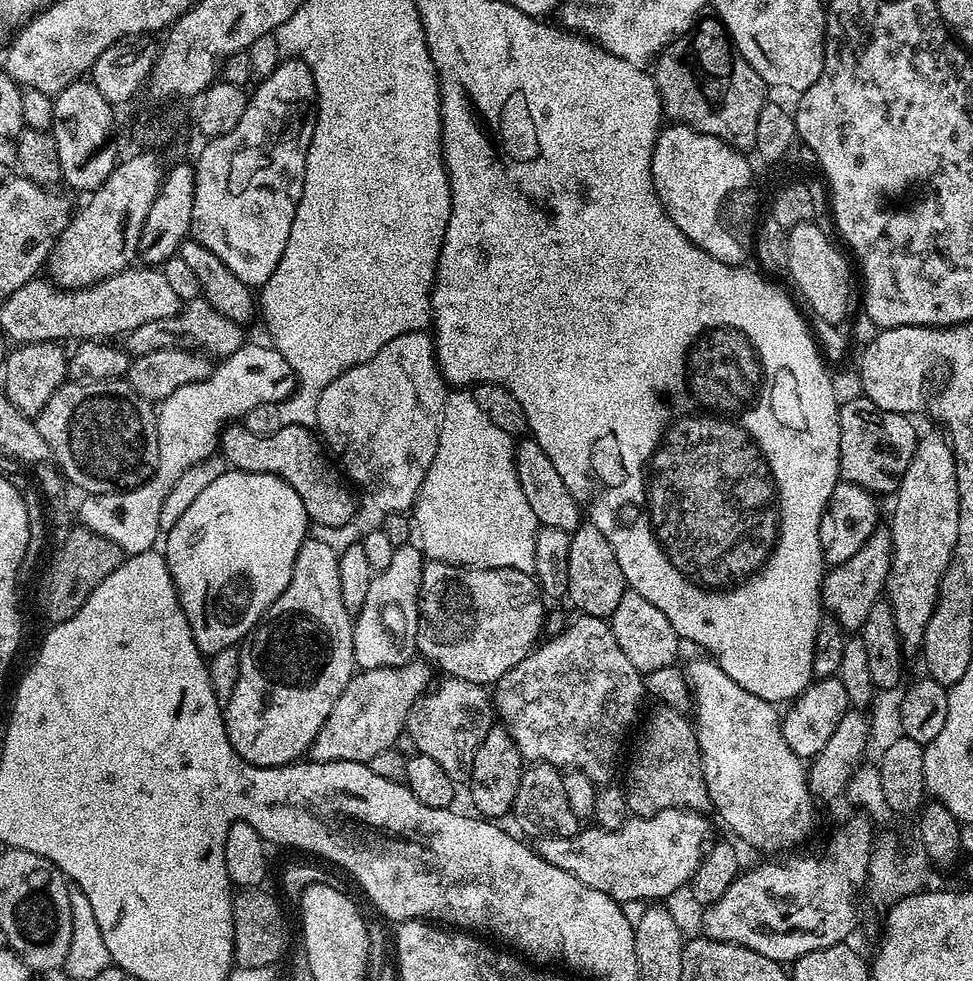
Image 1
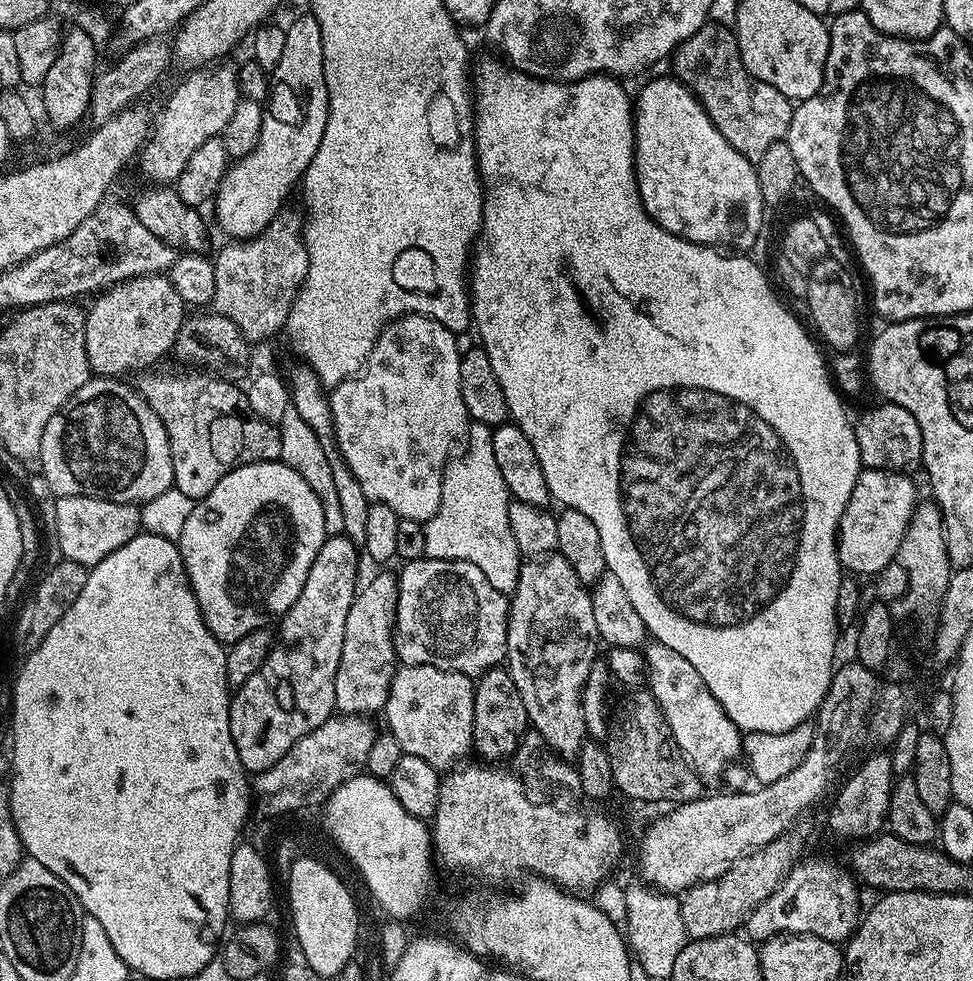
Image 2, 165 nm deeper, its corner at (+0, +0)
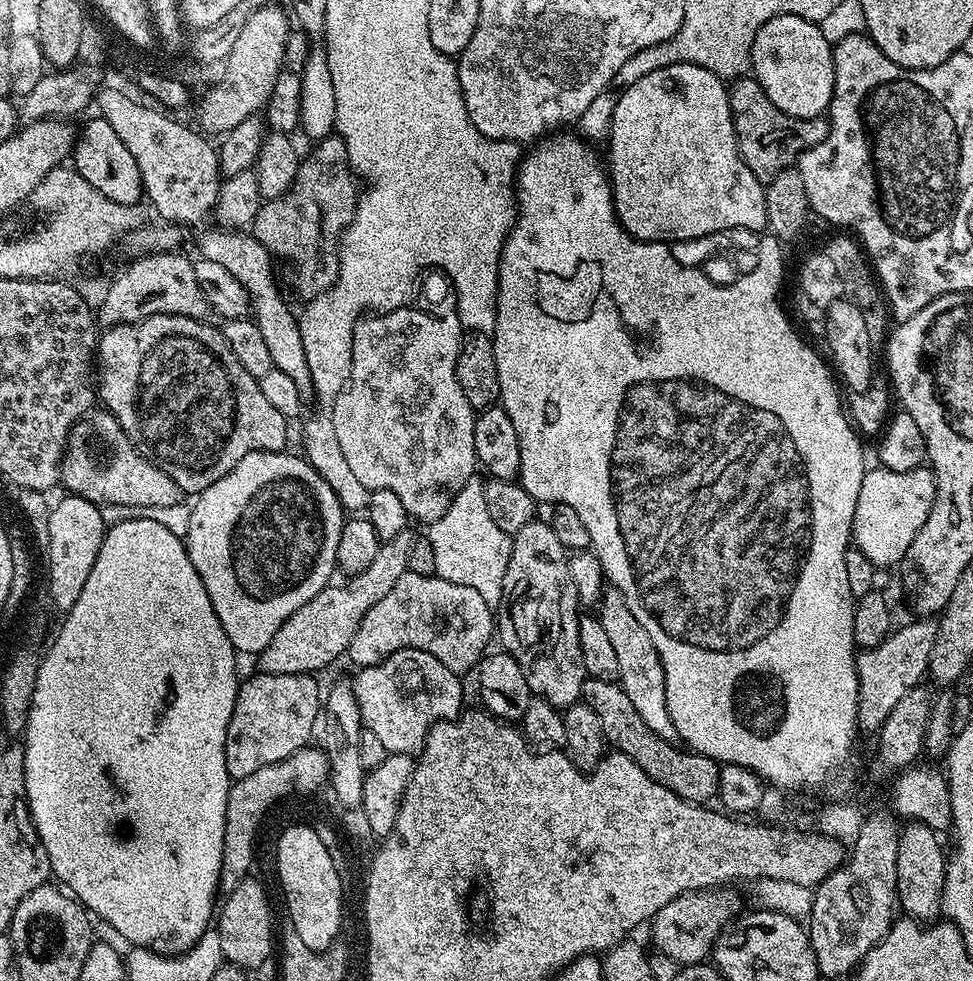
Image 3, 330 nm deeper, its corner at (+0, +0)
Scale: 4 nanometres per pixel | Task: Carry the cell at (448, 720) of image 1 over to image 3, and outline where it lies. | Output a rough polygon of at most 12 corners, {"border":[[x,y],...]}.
{"border":[[403,648],[357,671],[364,727],[415,757],[465,711],[461,677]]}

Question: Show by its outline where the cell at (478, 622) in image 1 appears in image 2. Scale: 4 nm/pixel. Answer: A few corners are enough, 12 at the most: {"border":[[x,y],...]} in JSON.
{"border":[[461,560],[398,572],[401,665],[505,663],[509,597]]}

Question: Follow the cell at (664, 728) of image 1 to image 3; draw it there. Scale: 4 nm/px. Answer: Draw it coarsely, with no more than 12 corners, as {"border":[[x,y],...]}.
{"border":[[585,679],[605,741],[695,804],[719,793],[721,765],[679,752],[642,722],[619,683]]}

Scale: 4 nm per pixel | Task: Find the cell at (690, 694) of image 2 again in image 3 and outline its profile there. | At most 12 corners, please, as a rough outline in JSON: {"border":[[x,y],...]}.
{"border":[[601,595],[598,619],[618,654],[619,685],[642,722],[677,739],[664,663],[626,598]]}

